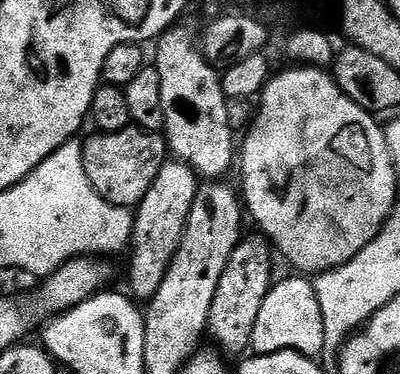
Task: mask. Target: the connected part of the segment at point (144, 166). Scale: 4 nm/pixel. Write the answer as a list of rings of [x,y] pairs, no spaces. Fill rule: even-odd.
[[[129,125],[118,133],[92,133],[89,139],[83,140],[82,165],[90,185],[111,207],[135,209],[140,206],[142,197],[150,193],[158,169],[169,162],[168,141],[163,134],[155,131],[144,131],[135,125]]]

